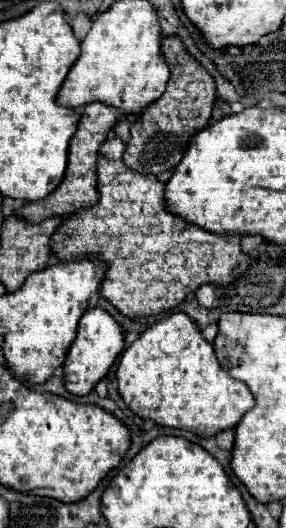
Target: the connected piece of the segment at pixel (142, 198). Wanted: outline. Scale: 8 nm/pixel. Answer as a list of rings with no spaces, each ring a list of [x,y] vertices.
[[[114,137],[110,141],[106,141],[102,147],[100,147],[100,153],[98,153],[98,193],[100,193],[100,199],[94,207],[90,207],[88,211],[76,211],[74,215],[66,217],[64,219],[64,233],[62,233],[62,243],[60,243],[60,227],[54,231],[54,235],[50,237],[50,251],[60,259],[60,261],[68,261],[68,259],[82,259],[82,257],[100,257],[106,265],[108,265],[108,271],[104,275],[104,281],[100,285],[100,295],[110,301],[122,315],[130,317],[130,319],[140,319],[140,317],[152,317],[152,315],[158,315],[162,311],[170,311],[174,307],[178,307],[188,295],[192,295],[200,285],[204,283],[210,283],[210,285],[228,285],[232,283],[242,271],[246,271],[246,267],[250,265],[250,257],[246,253],[242,253],[240,249],[240,237],[238,235],[216,235],[216,233],[208,233],[196,225],[190,225],[190,223],[184,223],[180,217],[172,215],[168,209],[166,209],[166,199],[164,199],[164,183],[160,183],[156,177],[148,175],[138,175],[136,171],[130,171],[124,163],[122,163],[122,153],[124,153],[124,143]]]

